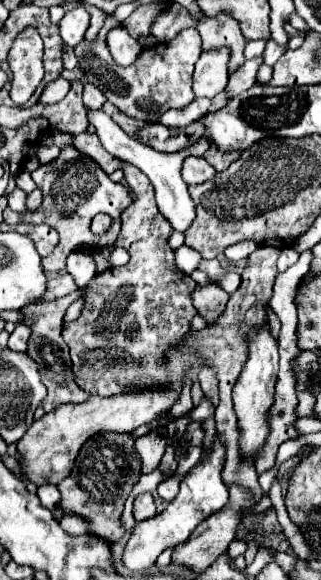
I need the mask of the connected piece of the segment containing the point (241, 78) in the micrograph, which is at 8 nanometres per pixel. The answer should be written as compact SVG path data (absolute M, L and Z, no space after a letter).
M262 57L244 61L244 63L230 75L230 81L228 81L226 91L230 91L230 95L234 97L234 95L246 91L250 85L254 85L254 79L256 79L256 73L258 73L258 67L260 67L260 65L262 65Z

